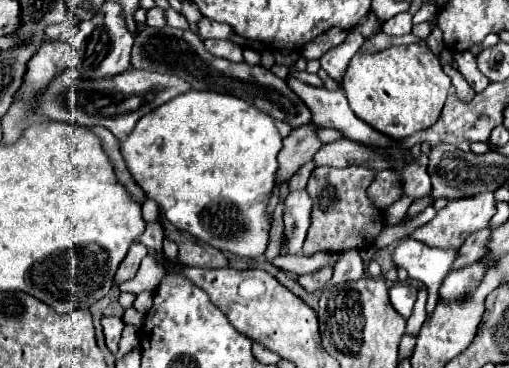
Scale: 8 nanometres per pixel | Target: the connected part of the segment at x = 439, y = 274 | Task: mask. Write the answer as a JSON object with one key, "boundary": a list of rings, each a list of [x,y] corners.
{"boundary":[[[407,238],[393,250],[391,258],[395,268],[405,268],[409,278],[421,280],[429,288],[429,298],[439,300],[439,286],[451,272],[457,250],[437,250]]]}

